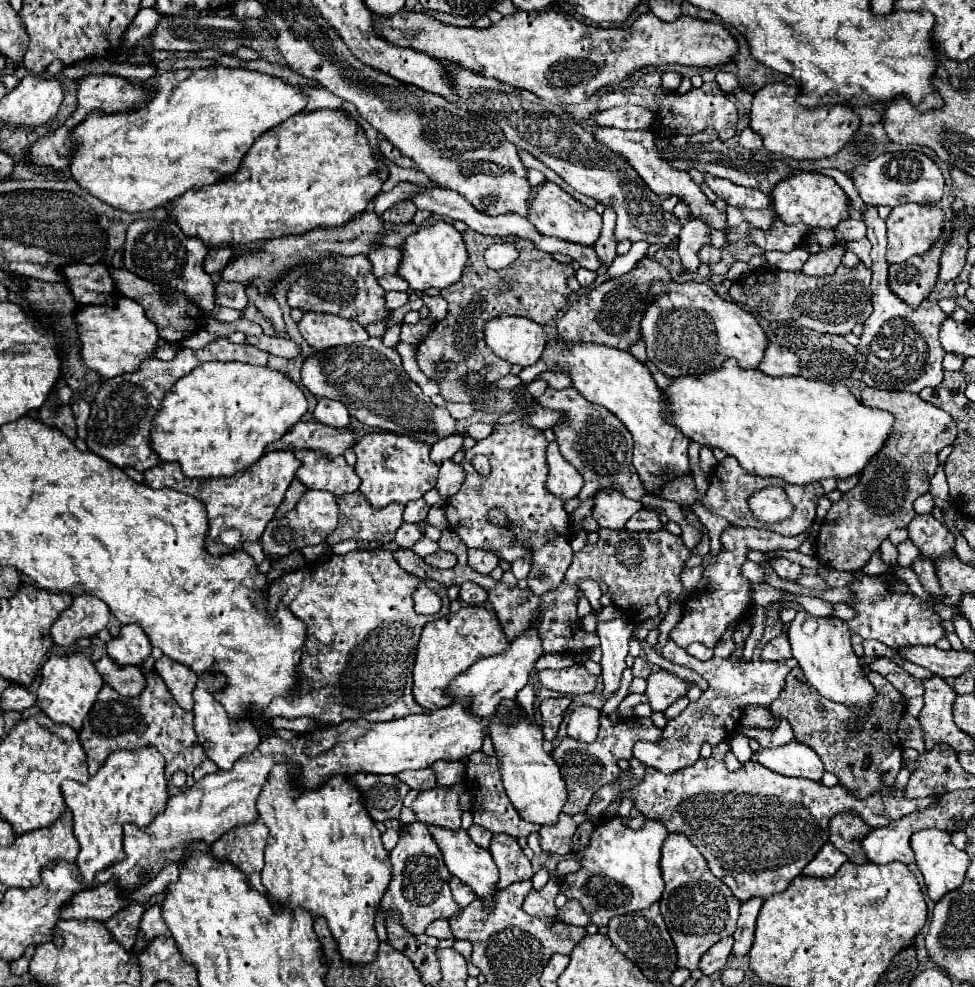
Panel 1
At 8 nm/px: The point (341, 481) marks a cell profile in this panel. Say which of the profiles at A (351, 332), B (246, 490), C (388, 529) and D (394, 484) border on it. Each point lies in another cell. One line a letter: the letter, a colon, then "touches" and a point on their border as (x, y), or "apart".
A: apart
B: touches (299, 460)
C: touches (347, 493)
D: touches (358, 476)

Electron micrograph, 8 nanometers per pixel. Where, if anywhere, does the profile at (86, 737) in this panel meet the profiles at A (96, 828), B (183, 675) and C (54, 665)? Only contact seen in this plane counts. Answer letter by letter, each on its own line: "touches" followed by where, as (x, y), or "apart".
A: touches (138, 748)
B: touches (171, 693)
C: touches (91, 707)

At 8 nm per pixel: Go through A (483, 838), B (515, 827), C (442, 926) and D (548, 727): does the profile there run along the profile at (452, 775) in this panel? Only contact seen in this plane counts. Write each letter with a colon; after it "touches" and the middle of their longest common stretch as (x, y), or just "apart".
A: apart
B: touches (465, 774)
C: apart
D: apart

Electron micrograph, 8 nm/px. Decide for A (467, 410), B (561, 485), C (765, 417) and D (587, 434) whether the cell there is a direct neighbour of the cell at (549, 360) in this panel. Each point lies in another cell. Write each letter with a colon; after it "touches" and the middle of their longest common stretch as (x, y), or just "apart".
A: apart
B: apart
C: touches (672, 424)
D: touches (623, 424)

